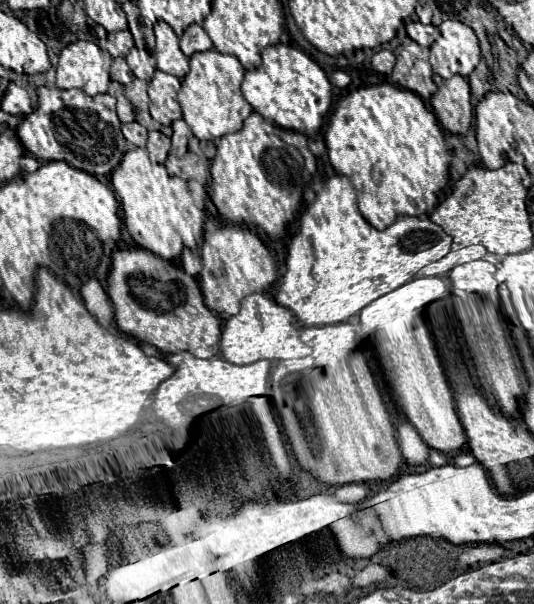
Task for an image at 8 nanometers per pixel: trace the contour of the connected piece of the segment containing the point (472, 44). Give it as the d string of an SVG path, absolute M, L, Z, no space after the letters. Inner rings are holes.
M444 21L438 29L442 29L440 33L444 41L460 63L460 75L468 77L480 63L480 45L476 33L460 21Z

